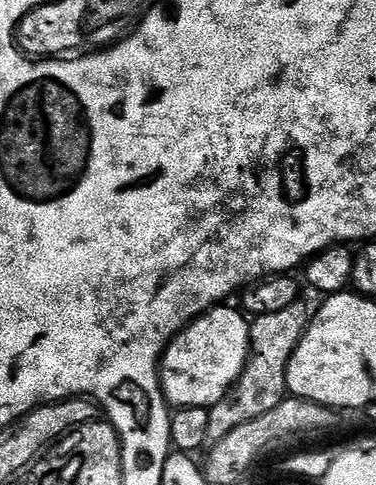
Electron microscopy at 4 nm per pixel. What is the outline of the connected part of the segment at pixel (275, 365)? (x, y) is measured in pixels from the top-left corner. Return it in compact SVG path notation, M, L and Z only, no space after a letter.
M299 302L279 310L276 314L255 316L250 320L250 356L246 360L240 378L228 390L220 402L210 408L208 414L207 445L220 443L236 426L244 426L244 422L252 422L252 418L260 418L260 414L268 414L268 410L276 410L280 402L288 396L288 366L292 362L292 354L296 354L296 346L304 338L312 319L312 308L305 302Z

